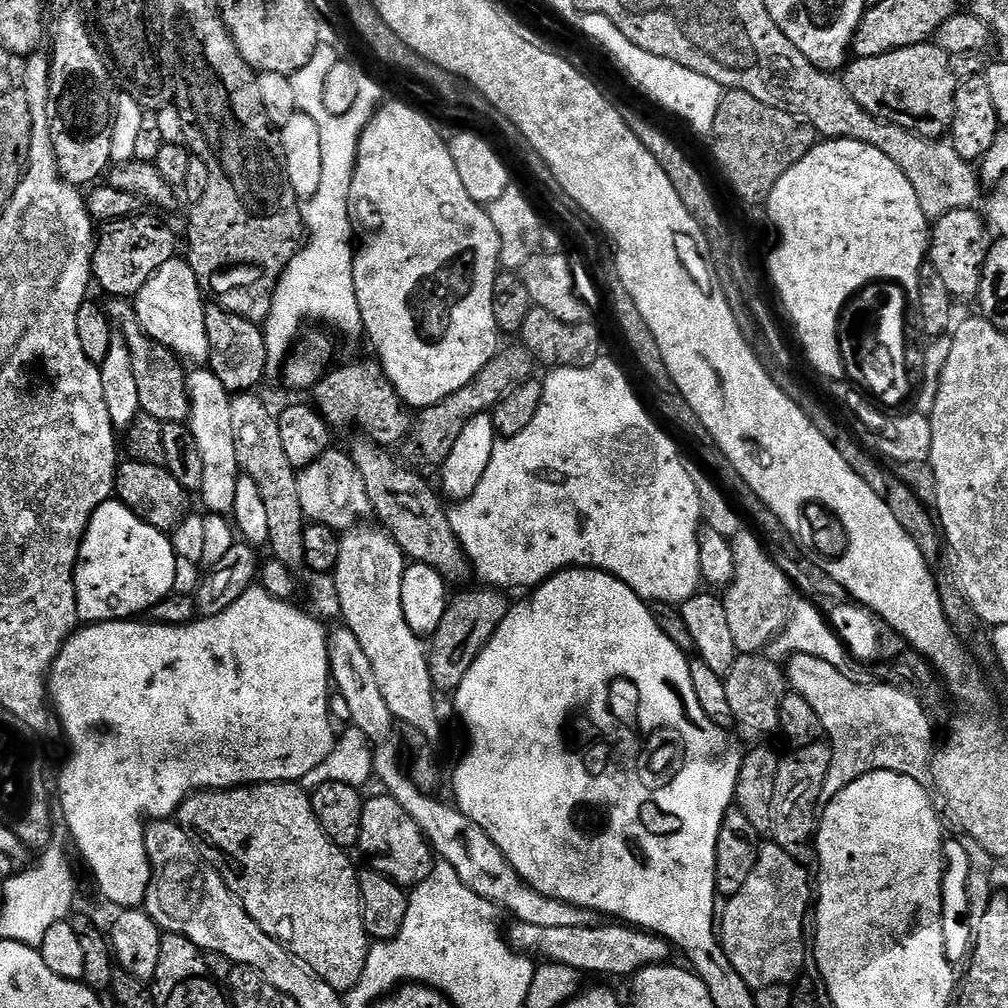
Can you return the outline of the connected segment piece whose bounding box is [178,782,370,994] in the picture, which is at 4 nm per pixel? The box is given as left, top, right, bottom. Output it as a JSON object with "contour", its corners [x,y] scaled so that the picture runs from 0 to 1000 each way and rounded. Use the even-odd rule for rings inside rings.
{"contour":[[[297,777],[247,778],[237,782],[191,786],[177,803],[177,816],[181,823],[185,823],[185,827],[198,844],[198,850],[218,868],[220,875],[234,888],[234,892],[244,903],[244,907],[248,907],[248,911],[252,911],[254,918],[265,929],[275,933],[289,948],[293,948],[312,967],[318,968],[327,978],[331,978],[333,984],[343,986],[348,980],[355,978],[355,970],[359,970],[359,962],[363,962],[363,950],[367,939],[367,930],[359,915],[355,861],[349,858],[349,853],[345,850],[348,848],[342,842],[336,841],[323,827],[323,823],[319,823],[310,803],[310,791],[300,783]]]}

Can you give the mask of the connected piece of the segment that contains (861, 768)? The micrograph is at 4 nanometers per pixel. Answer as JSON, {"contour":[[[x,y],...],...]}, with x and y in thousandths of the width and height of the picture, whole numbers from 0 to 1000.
{"contour":[[[796,649],[782,652],[780,656],[780,675],[785,686],[791,687],[812,708],[812,712],[817,721],[817,730],[825,743],[825,756],[823,764],[819,768],[819,776],[815,780],[813,789],[813,801],[822,799],[831,792],[831,788],[843,776],[855,772],[860,766],[894,766],[897,770],[907,772],[918,780],[925,778],[925,718],[923,707],[917,703],[917,699],[903,688],[891,685],[882,679],[872,677],[851,678],[843,674],[839,669],[832,667],[823,657],[815,653],[808,653],[804,649]]]}

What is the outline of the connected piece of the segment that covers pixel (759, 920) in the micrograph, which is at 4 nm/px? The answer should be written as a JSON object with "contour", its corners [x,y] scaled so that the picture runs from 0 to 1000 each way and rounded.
{"contour":[[[768,835],[755,836],[754,846],[744,871],[736,878],[732,887],[721,890],[716,908],[712,913],[712,932],[719,946],[724,950],[728,962],[736,966],[736,974],[743,976],[747,982],[768,978],[785,977],[798,960],[798,908],[804,905],[804,877],[802,881],[803,862],[793,857],[780,843]]]}

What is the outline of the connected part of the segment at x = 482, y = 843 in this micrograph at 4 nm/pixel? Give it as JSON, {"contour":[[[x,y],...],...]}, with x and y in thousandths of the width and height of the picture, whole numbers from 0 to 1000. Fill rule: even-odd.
{"contour":[[[344,621],[329,623],[325,629],[325,667],[332,686],[343,692],[344,699],[349,707],[348,717],[362,729],[369,743],[369,764],[372,773],[377,773],[377,778],[382,787],[393,793],[395,800],[415,815],[429,839],[429,844],[439,856],[450,859],[450,867],[458,871],[458,875],[470,887],[482,891],[493,902],[505,905],[515,916],[534,919],[538,923],[547,921],[595,921],[601,916],[600,910],[589,902],[579,902],[565,895],[546,891],[534,883],[527,881],[522,874],[506,859],[506,855],[498,847],[498,843],[474,819],[474,815],[457,806],[447,797],[439,798],[437,794],[429,794],[426,787],[420,786],[409,775],[406,763],[397,759],[397,738],[393,735],[393,710],[383,698],[379,690],[379,681],[375,681],[375,673],[371,669],[371,661],[367,661],[367,653],[363,653],[363,645],[355,637],[351,625]]]}

